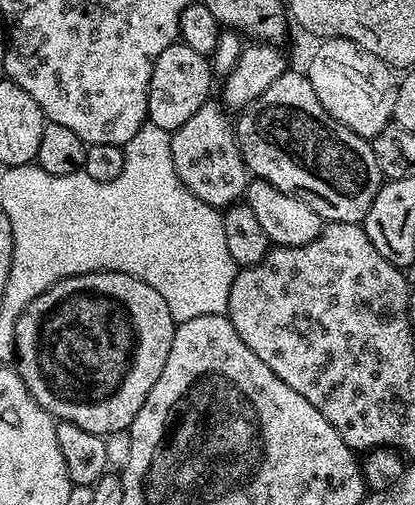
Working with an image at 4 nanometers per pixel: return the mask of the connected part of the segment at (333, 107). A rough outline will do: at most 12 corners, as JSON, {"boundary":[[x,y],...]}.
{"boundary":[[325,38],[306,73],[322,108],[369,140],[392,122],[393,67]]}

